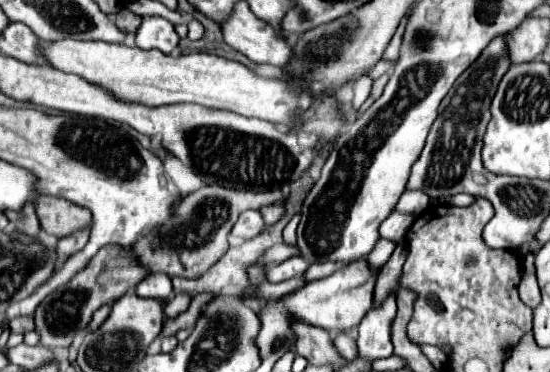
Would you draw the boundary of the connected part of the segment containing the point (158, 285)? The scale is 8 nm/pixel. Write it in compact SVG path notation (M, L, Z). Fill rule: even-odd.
M151 273L139 285L135 285L135 293L139 297L161 297L169 299L173 293L171 277L165 273Z

